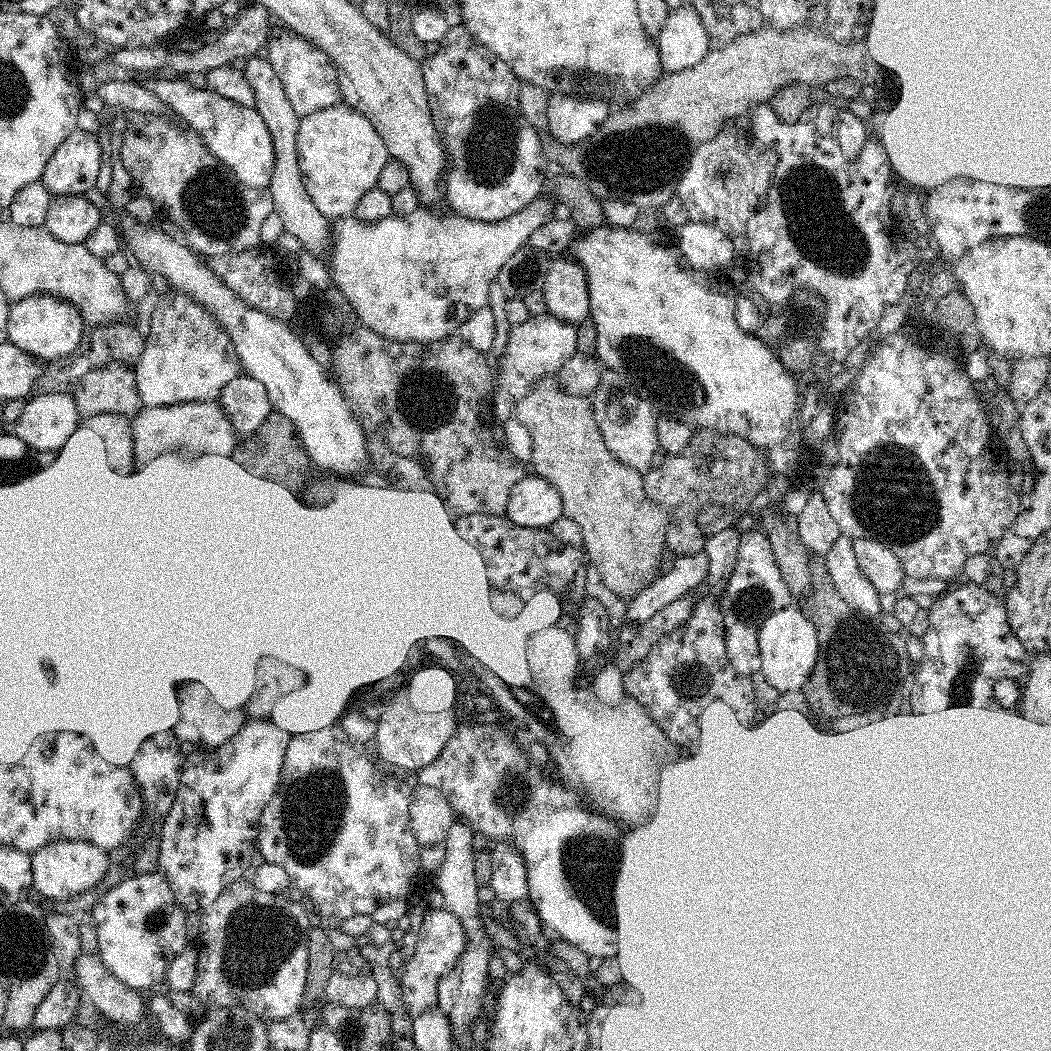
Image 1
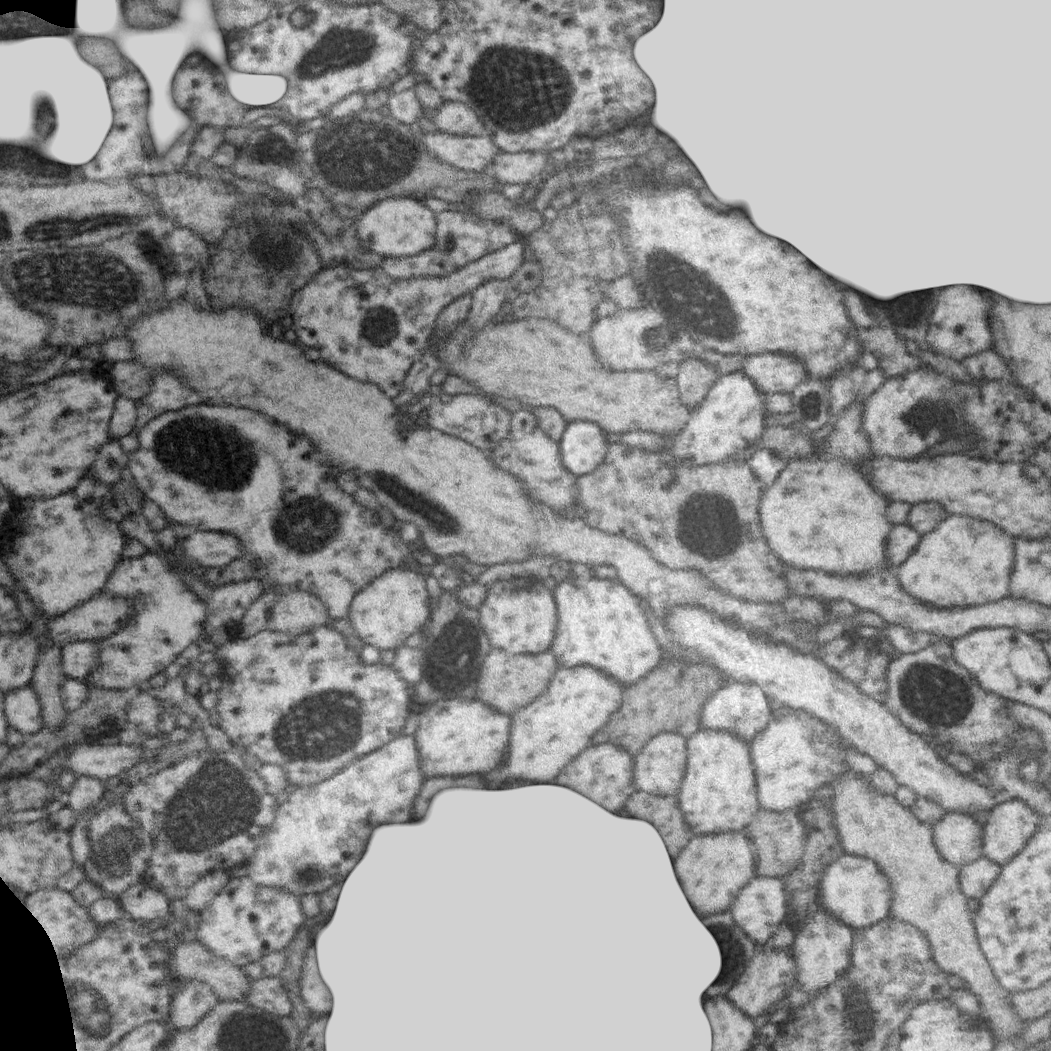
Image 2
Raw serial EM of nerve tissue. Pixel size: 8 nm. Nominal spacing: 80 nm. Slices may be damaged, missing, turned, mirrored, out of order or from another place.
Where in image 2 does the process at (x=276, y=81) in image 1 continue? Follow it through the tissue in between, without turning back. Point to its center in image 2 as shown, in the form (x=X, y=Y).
(x=880, y=592)

